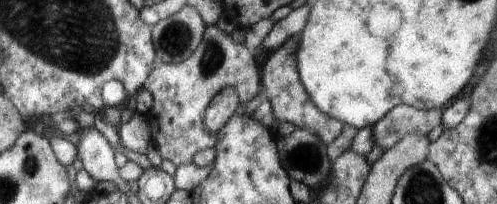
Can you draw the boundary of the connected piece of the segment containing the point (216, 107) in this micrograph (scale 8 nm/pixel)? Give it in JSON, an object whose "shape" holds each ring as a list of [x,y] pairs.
{"shape":[[[229,87],[215,96],[205,114],[205,125],[211,135],[216,135],[230,122],[238,111],[238,92]]]}

